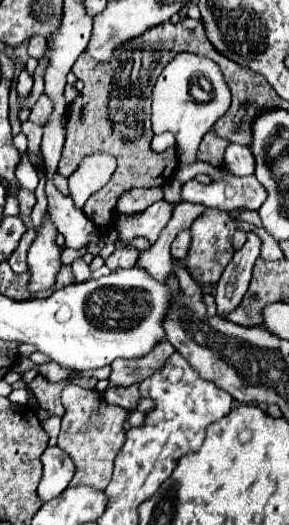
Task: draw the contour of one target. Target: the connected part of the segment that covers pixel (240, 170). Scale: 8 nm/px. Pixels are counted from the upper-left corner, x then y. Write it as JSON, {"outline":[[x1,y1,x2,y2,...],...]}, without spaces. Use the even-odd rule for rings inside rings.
{"outline":[[230,143,226,147,226,153,224,153,224,167,230,169,238,177,252,175,254,173,254,157,252,157,248,147]]}

